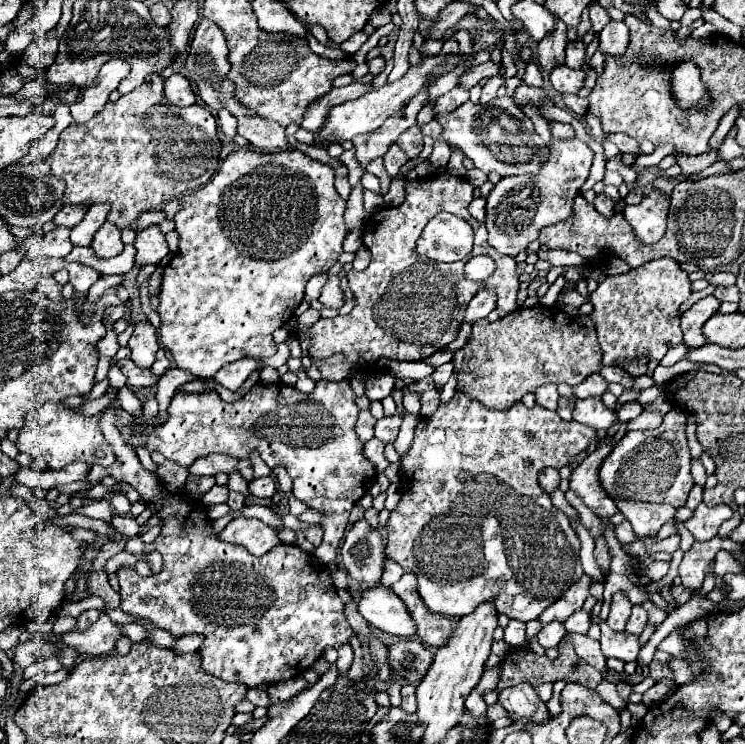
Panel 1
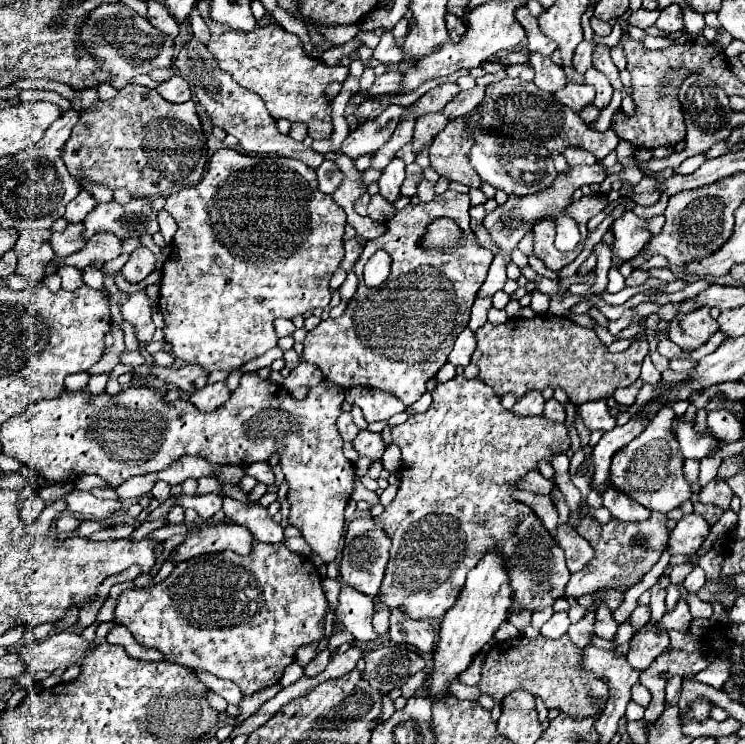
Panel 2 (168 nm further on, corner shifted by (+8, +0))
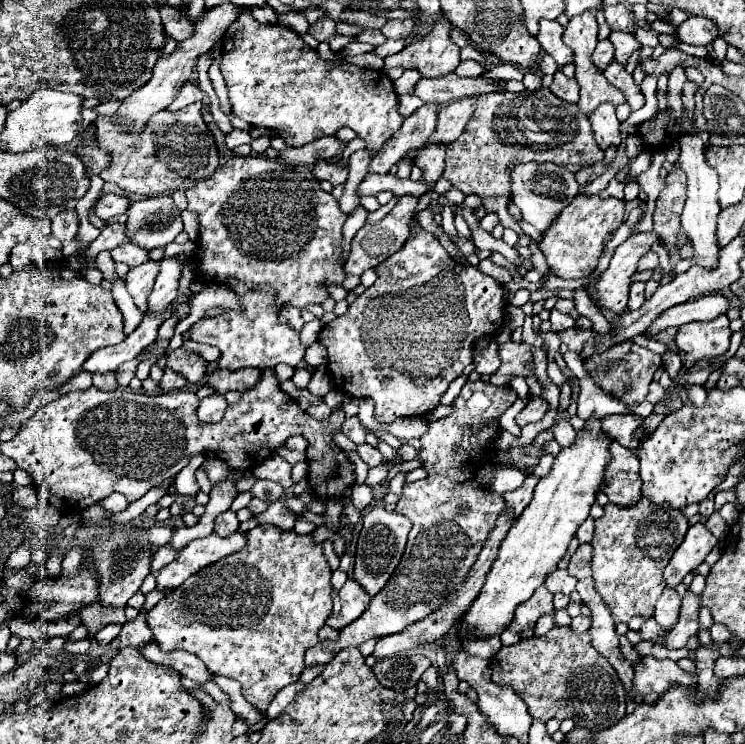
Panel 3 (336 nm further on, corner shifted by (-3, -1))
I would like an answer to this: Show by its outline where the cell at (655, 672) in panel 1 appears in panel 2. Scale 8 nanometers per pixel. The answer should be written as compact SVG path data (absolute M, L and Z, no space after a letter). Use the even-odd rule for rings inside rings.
M671 650L669 654L657 656L653 664L641 672L641 684L653 694L651 704L645 710L645 722L655 722L665 710L665 684L671 676L695 676L709 666L709 652L697 650L693 654Z

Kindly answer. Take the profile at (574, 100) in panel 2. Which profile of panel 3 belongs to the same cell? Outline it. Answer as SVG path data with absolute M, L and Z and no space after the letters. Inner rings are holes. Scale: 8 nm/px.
M600 103L590 115L588 121L594 131L596 143L606 149L610 145L620 145L620 121L616 117L616 107L610 103Z

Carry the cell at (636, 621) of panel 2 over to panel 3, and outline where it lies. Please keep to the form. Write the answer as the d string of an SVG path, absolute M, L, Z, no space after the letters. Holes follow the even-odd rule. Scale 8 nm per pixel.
M664 589L664 593L660 595L656 607L654 607L654 621L660 623L662 627L672 627L676 623L680 611L680 597L674 589Z

